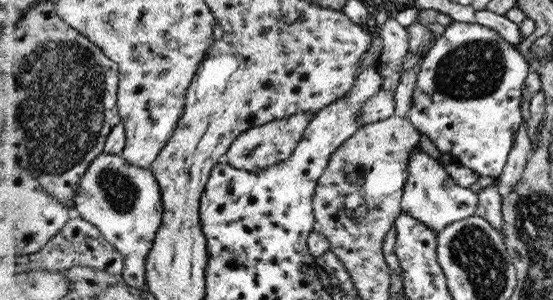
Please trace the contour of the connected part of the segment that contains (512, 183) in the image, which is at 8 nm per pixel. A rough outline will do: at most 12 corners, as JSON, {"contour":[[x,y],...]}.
{"contour":[[528,123],[516,130],[499,187],[508,193],[524,172],[531,148]]}

